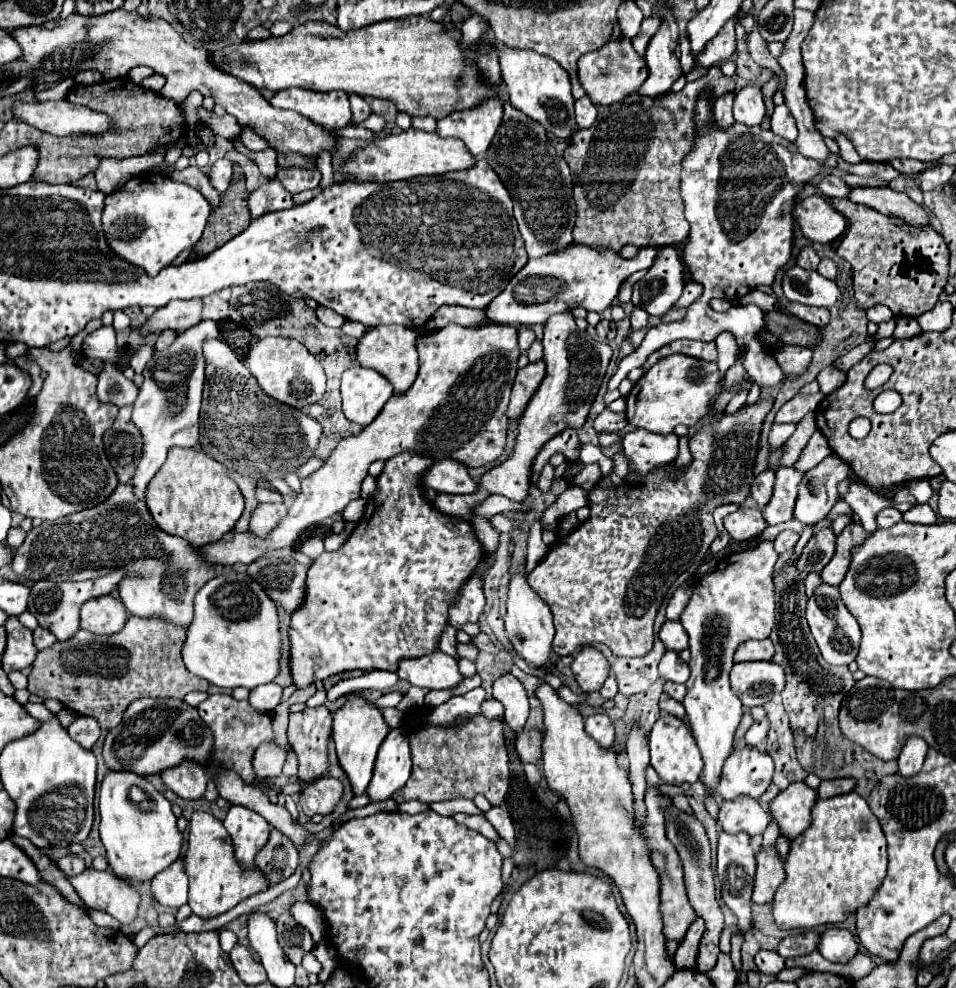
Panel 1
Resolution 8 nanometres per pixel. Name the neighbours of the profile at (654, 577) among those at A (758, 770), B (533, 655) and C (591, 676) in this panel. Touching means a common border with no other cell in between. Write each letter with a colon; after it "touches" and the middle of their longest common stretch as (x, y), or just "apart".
A: apart
B: touches (548, 606)
C: touches (583, 647)

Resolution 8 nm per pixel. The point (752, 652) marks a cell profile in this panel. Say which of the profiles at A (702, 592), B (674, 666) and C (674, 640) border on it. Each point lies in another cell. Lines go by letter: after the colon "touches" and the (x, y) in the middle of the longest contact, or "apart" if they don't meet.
A: touches (745, 642)
B: apart
C: apart

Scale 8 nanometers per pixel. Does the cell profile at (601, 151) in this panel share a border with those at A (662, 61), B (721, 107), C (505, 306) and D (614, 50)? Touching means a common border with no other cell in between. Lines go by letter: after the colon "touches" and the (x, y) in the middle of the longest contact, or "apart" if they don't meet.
A: touches (653, 98)
B: touches (724, 94)
C: touches (595, 248)
D: touches (619, 100)

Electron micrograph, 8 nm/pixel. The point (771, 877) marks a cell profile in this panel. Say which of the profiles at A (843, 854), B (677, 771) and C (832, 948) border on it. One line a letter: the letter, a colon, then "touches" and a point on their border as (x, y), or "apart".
A: touches (782, 881)
B: apart
C: apart

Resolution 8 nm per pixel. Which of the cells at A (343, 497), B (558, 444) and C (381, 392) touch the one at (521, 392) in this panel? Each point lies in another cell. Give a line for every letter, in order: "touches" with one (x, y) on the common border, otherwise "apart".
A: touches (510, 395)
B: apart
C: apart

